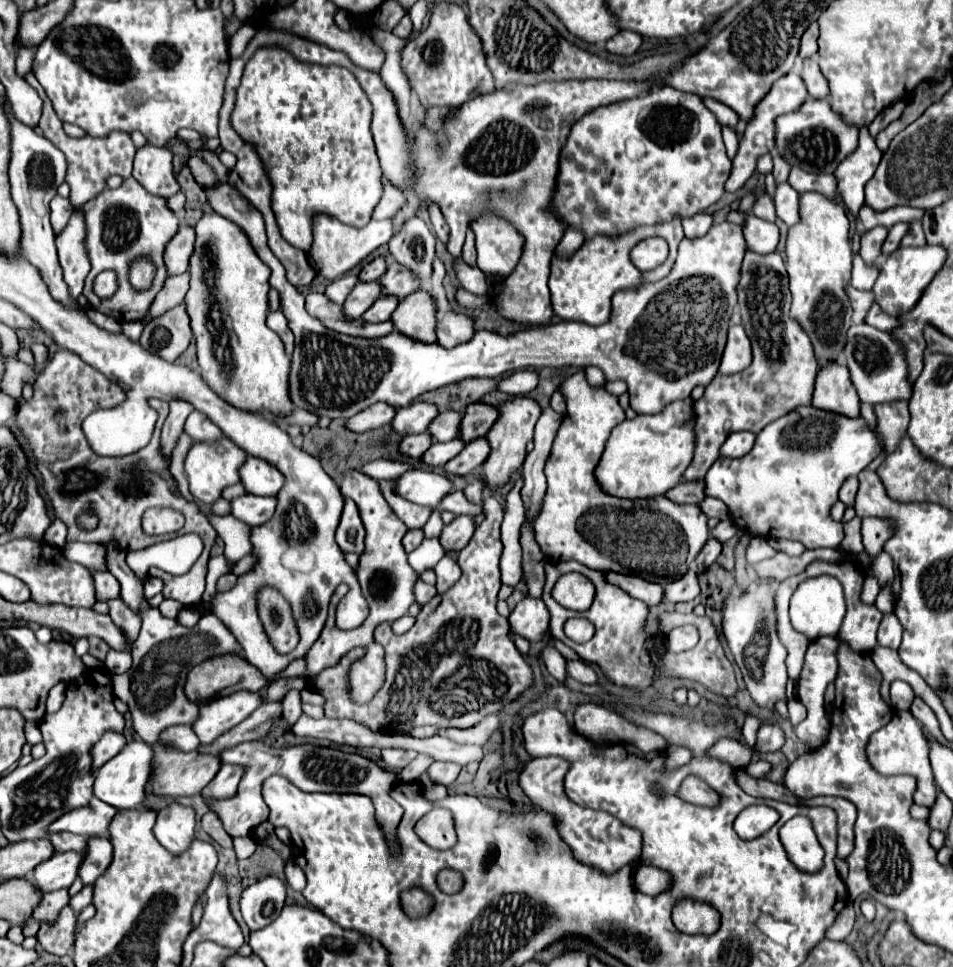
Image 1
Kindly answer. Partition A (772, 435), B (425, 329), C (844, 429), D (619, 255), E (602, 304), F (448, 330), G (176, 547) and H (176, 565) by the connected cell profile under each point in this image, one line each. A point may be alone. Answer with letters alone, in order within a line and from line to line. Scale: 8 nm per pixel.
A C
B
D E
F
G H

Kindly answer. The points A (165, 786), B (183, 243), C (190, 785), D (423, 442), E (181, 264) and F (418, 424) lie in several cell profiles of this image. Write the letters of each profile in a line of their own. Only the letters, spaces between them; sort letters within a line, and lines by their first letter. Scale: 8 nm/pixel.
A C
B E
D
F

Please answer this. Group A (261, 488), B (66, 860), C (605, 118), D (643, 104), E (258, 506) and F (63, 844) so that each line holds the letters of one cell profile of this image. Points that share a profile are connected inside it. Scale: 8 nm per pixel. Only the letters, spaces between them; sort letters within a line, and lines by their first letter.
A
B
C D
E
F

